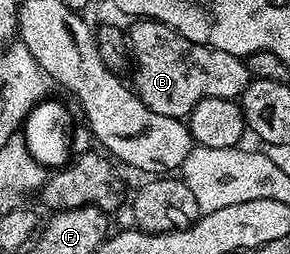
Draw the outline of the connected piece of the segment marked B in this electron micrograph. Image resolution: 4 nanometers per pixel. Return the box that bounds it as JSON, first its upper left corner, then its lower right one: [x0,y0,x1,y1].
[127,18,251,118]

